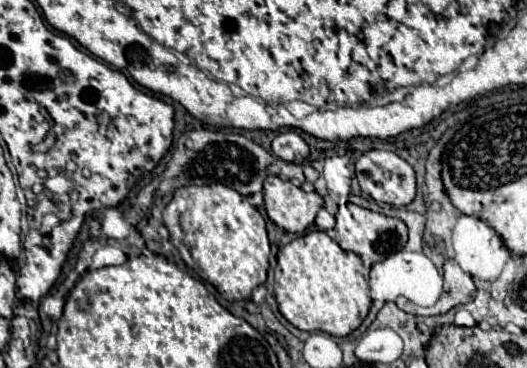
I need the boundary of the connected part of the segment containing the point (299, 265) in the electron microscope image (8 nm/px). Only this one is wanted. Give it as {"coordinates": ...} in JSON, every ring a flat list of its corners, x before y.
{"coordinates":[[312,230,278,250,278,273,274,292,280,314,298,330,348,336,370,310,368,270,354,252,342,250,326,232]]}

